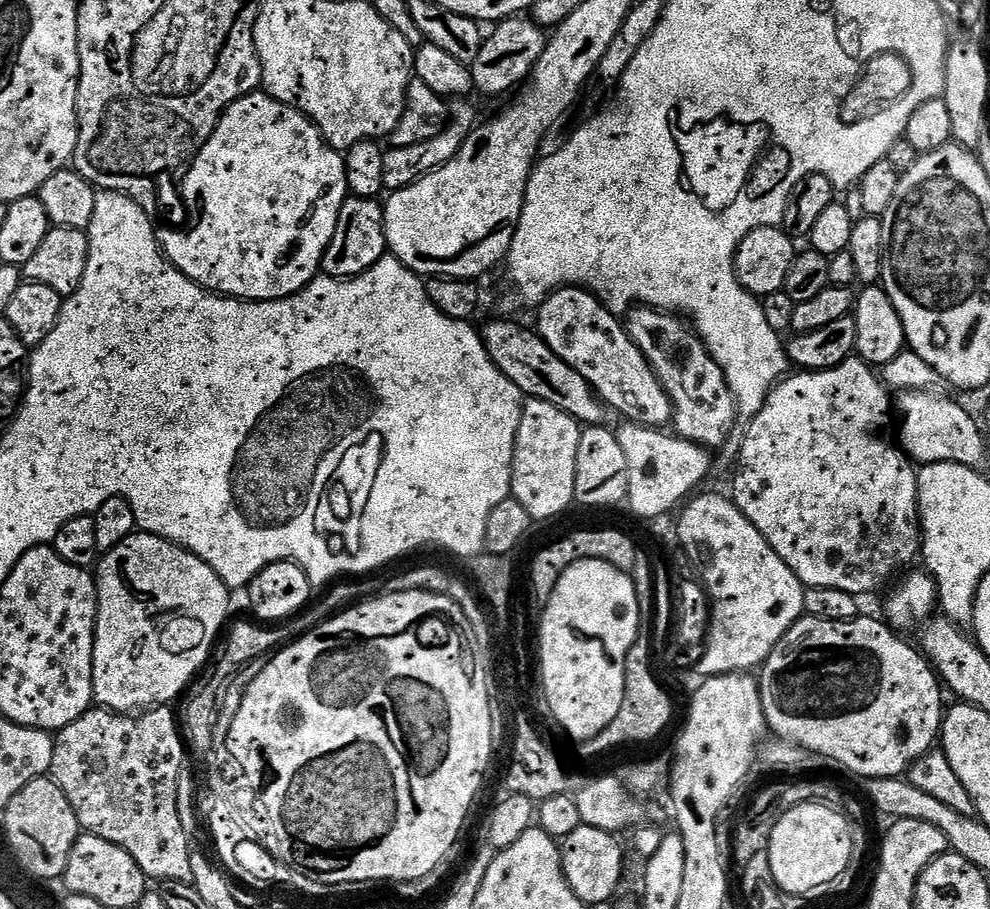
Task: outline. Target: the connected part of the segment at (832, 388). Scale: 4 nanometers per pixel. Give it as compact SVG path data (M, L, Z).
M849 358L830 369L822 369L820 371L805 371L800 370L796 372L797 376L793 374L785 375L784 379L772 389L772 392L766 398L766 402L762 406L762 410L753 420L747 421L746 427L748 429L744 432L744 441L740 444L740 469L736 472L736 477L732 480L732 492L730 491L731 499L736 505L736 509L749 520L755 528L760 531L762 538L766 538L766 542L778 554L778 558L782 558L782 562L786 562L786 566L790 566L790 570L794 575L800 579L800 583L809 588L833 588L834 590L846 590L852 596L857 598L864 598L867 592L872 592L875 588L880 588L892 575L895 574L899 568L907 569L912 559L919 557L922 552L922 533L920 531L920 507L918 506L918 482L916 481L917 469L914 467L913 461L909 460L907 455L895 443L887 444L880 436L875 436L872 431L876 428L876 423L884 416L884 411L890 408L890 390L885 386L884 381L880 379L879 375L874 371L873 365L865 364L859 358Z

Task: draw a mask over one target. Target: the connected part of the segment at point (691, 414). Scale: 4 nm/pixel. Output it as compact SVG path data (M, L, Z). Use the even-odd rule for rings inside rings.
M647 306L633 307L627 313L626 327L670 398L671 427L675 435L709 450L722 447L738 421L736 400L732 397L724 371L718 362L714 362L708 347L697 336L696 329L679 315Z

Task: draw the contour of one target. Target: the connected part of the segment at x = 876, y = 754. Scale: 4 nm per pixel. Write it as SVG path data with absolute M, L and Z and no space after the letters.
M807 614L800 617L794 626L774 646L774 650L764 660L758 672L760 682L760 697L764 711L764 723L772 728L777 737L789 740L791 744L810 750L813 757L825 756L844 768L849 768L856 776L864 776L868 780L881 780L891 776L903 777L912 764L922 758L922 754L933 751L940 734L940 725L946 711L946 704L940 701L942 684L938 679L931 663L915 647L911 648L904 640L899 640L897 633L883 619L871 620L867 614L861 614L855 620L846 622L826 622L822 618L814 618Z

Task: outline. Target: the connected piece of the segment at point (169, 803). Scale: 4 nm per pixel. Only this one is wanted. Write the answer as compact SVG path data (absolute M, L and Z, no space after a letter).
M96 706L54 736L50 778L60 787L62 794L66 794L70 806L74 806L81 829L89 836L106 838L106 842L122 846L122 850L138 862L152 882L189 882L192 878L190 854L193 845L178 814L178 790L182 783L180 771L184 768L186 740L178 716L172 710L168 706L157 706L139 714L125 714Z

